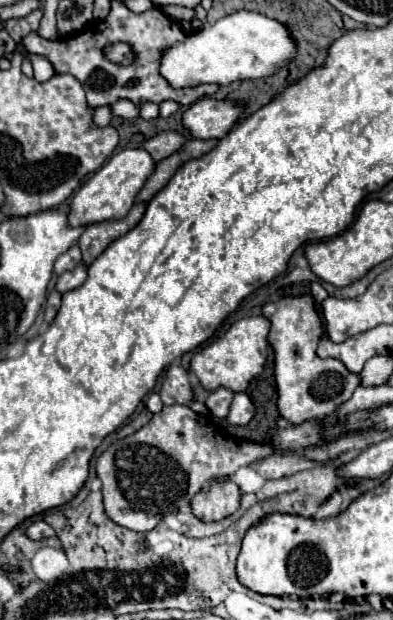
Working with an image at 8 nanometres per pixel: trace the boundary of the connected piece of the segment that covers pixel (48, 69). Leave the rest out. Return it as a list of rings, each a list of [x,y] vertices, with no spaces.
[[[22,43],[16,45],[16,51],[28,59],[34,67],[34,79],[36,81],[48,81],[56,71],[54,71],[54,65],[50,65],[50,59],[48,57],[38,57],[36,53],[26,53],[26,47]]]

